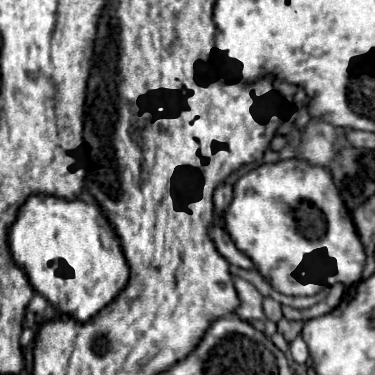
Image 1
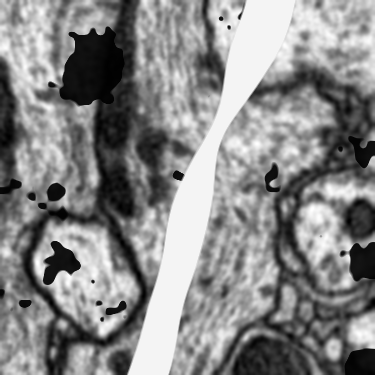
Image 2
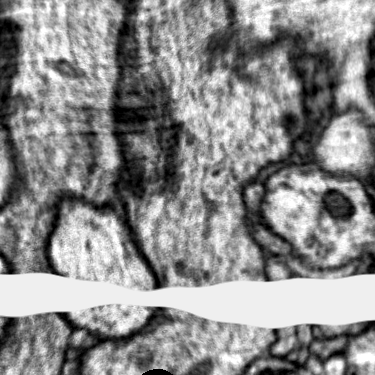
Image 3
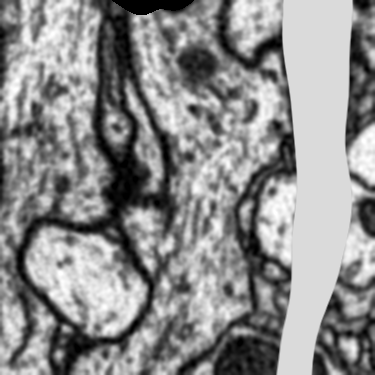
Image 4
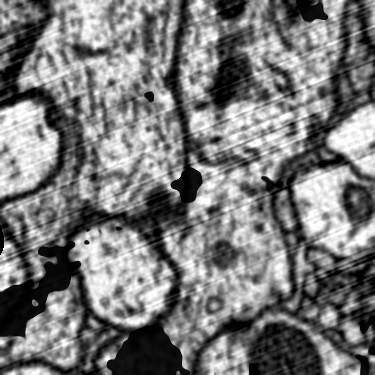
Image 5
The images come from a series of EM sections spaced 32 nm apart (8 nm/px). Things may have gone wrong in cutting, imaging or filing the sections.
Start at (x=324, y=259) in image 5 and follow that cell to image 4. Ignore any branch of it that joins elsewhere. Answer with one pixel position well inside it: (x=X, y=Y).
(x=271, y=271)

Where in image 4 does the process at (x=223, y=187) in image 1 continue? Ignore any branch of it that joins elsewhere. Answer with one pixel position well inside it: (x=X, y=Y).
(x=246, y=211)

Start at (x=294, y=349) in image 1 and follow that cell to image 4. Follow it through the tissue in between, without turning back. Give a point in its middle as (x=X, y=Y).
(x=349, y=346)

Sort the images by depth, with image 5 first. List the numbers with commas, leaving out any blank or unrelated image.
5, 4, 3, 2, 1

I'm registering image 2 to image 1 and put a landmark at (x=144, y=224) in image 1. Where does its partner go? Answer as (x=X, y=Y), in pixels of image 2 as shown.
(x=157, y=235)

